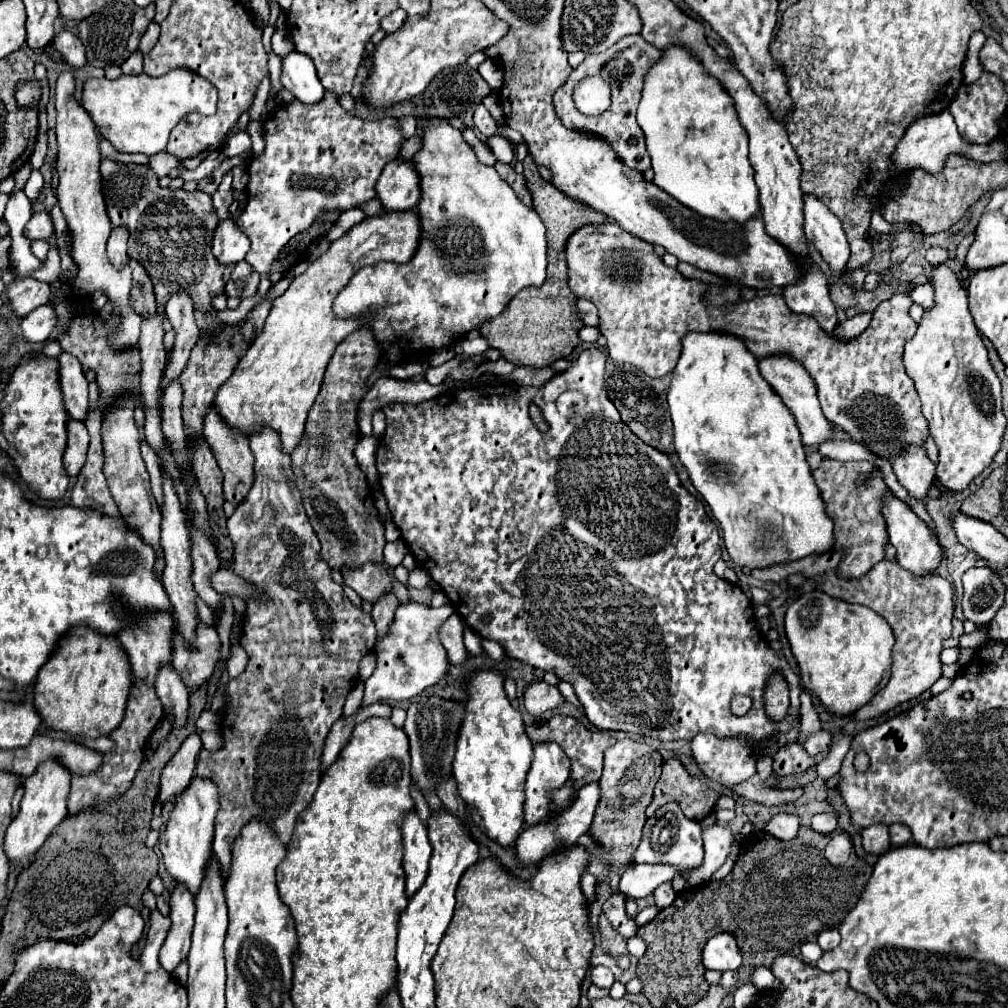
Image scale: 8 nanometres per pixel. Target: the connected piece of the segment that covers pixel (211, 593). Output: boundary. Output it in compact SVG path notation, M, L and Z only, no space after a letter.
M193 527L193 583L197 587L197 595L215 613L219 613L223 607L223 597L211 585L211 575L217 573L219 567L221 561L215 545L199 529Z

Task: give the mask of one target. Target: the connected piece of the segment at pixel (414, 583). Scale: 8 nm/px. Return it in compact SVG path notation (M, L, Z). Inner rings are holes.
M415 569L415 571L409 573L409 585L411 587L425 589L425 587L429 587L429 583L431 583L431 577L429 577L429 573L425 569Z

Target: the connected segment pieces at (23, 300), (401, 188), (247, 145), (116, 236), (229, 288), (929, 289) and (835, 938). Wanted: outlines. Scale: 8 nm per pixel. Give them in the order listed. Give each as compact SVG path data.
M25 277L25 279L15 279L7 287L7 295L11 299L11 307L19 317L29 315L33 309L49 303L51 295L51 285L45 281L37 281L35 277Z
M393 159L385 165L381 179L377 181L377 197L383 201L385 211L413 209L421 199L421 175L417 175L417 167L411 159Z
M245 131L233 135L221 149L225 153L225 157L235 157L235 155L243 155L247 151L251 151L251 139Z
M119 227L119 229L111 231L111 237L107 241L107 257L109 257L111 265L119 271L129 261L129 257L127 257L127 237L129 237L129 233L125 231L125 227Z
M241 261L235 265L231 279L225 285L225 295L227 297L237 297L237 299L247 299L257 293L259 287L259 275L249 267L247 261Z
M931 283L915 287L911 291L910 296L913 303L919 303L919 305L923 305L925 309L935 305L935 293L933 293L933 285L931 285Z
M829 929L825 933L819 935L819 943L821 943L821 949L823 951L829 951L829 949L835 949L839 945L839 931L837 929Z

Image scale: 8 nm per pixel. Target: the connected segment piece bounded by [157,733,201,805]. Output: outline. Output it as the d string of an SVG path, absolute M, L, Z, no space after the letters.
M191 733L179 747L177 755L173 755L171 761L165 765L165 769L161 771L159 797L157 797L161 805L175 799L175 795L181 795L185 787L191 783L199 751L201 751L201 739L197 733Z

